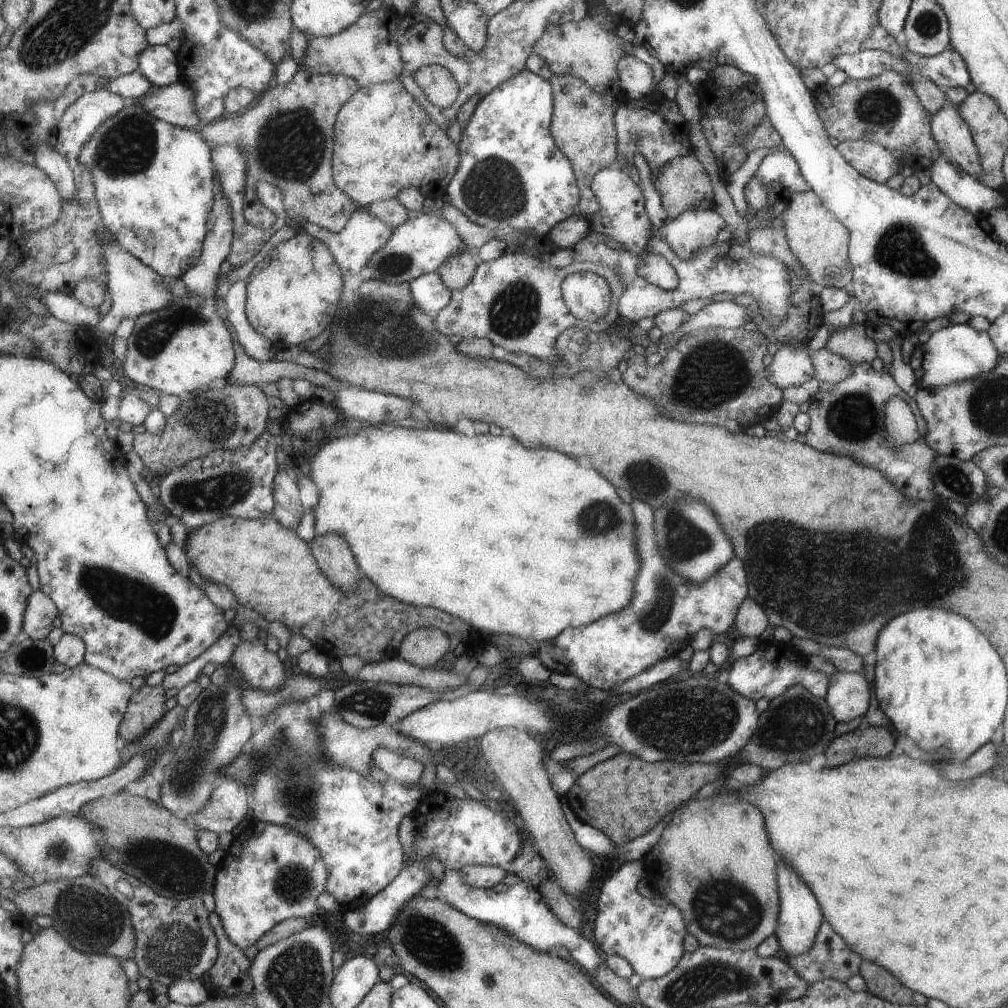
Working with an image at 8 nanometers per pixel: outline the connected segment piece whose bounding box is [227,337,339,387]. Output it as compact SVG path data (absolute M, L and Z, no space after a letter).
M234 338L234 345L237 351L235 368L230 372L228 383L237 386L278 383L282 378L293 380L305 379L313 386L325 387L331 380L339 381L332 377L328 372L306 368L299 364L288 361L267 361L261 362L256 358L250 357L243 348L243 345Z

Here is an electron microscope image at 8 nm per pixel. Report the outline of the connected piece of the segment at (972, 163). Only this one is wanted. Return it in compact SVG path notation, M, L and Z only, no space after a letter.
M946 100L942 108L930 115L930 132L938 144L941 159L959 167L965 174L979 181L982 174L978 149L966 121Z

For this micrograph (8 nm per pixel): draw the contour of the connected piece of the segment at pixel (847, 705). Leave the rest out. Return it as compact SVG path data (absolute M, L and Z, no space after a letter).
M835 670L829 682L824 700L837 723L865 715L869 705L869 686L862 673Z

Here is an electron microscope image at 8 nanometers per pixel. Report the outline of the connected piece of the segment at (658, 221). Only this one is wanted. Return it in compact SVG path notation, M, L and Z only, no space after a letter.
M636 154L632 158L632 163L637 169L638 177L640 178L638 186L642 189L645 209L650 219L650 224L653 229L662 230L667 218L660 201L659 193L652 185L652 178L650 177L650 170L646 160L641 154Z

